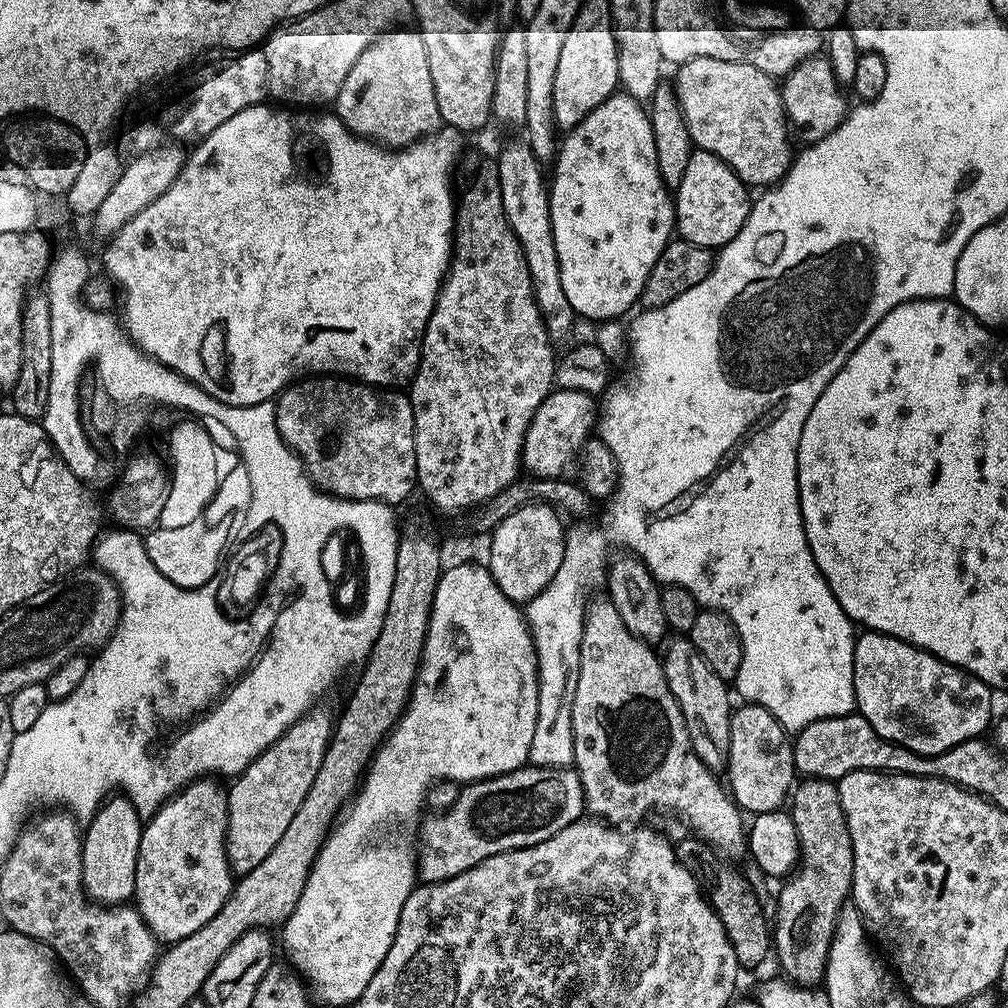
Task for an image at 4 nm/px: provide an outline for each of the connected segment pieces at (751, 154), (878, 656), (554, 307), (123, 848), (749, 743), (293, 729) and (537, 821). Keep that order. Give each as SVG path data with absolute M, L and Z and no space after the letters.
M699 56L683 61L679 67L674 79L674 91L693 145L699 151L714 154L726 162L726 166L730 166L730 170L745 186L772 186L783 180L792 167L794 151L788 145L790 125L784 114L777 81L758 70L755 63L743 64L739 58L719 60L713 56Z
M871 630L861 633L856 636L854 646L855 711L864 716L870 726L874 726L883 740L889 740L891 744L901 744L919 756L937 756L962 742L983 737L987 728L989 731L994 720L994 692L977 676L971 676L966 670L939 660L934 654L915 648L904 640Z
M527 143L508 144L501 150L496 160L496 169L502 190L502 210L506 210L508 224L524 251L524 261L532 279L532 292L536 295L536 305L540 308L540 317L548 327L553 341L560 339L572 328L574 313L566 294L562 291L562 278L558 270L558 254L554 250L554 234L550 222L548 205L549 189L546 178L538 170L539 163Z
M112 794L96 809L95 816L87 821L82 832L84 849L82 850L82 876L84 878L84 891L88 899L95 900L97 904L105 906L124 906L136 894L136 863L138 862L138 846L142 831L142 818L136 808L123 794Z
M744 702L733 711L726 784L732 799L745 813L775 812L785 807L794 788L792 779L796 780L798 776L792 745L789 733L777 722L774 714L762 706Z
M320 707L309 708L299 720L295 720L245 772L235 777L233 784L236 785L227 789L228 835L224 848L228 851L228 866L233 873L243 874L254 870L254 866L258 866L258 862L262 862L262 858L266 858L266 854L278 846L278 838L282 838L286 826L290 826L294 814L298 814L298 806L302 806L306 794L310 794L310 786L314 786L314 778L322 766L334 727L334 712Z
M525 766L488 780L473 780L441 816L423 817L418 828L418 876L425 884L449 880L494 854L529 848L585 815L584 787L575 767Z

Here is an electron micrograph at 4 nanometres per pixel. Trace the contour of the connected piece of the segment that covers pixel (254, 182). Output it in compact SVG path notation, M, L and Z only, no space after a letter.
M268 102L255 104L246 110L238 110L238 114L234 114L234 118L226 118L226 122L222 122L222 126L218 126L218 130L214 130L209 136L205 136L191 149L193 152L190 152L190 155L185 159L182 170L178 174L178 178L174 178L170 190L166 190L166 194L162 194L162 198L150 202L150 206L146 206L146 210L134 214L134 218L130 218L130 222L126 222L126 226L122 226L122 230L114 233L105 243L108 245L104 248L105 269L103 271L114 281L119 295L124 295L122 327L127 332L128 339L140 351L145 352L147 356L152 356L158 363L166 365L167 368L172 368L178 375L185 376L191 384L203 388L206 394L210 394L218 402L229 404L235 408L249 408L255 404L269 403L273 398L279 397L280 393L289 384L301 378L311 378L325 374L351 378L357 382L373 386L400 386L403 380L404 383L411 381L416 374L416 368L420 364L419 343L424 339L428 319L436 305L436 296L440 292L441 284L444 283L444 277L452 258L452 241L456 226L456 200L454 199L454 184L452 188L452 172L454 176L454 169L462 156L462 151L460 152L461 133L457 132L455 128L444 126L422 140L415 140L407 148L393 150L373 144L371 140L362 140L359 136L353 135L352 131L334 114L319 116L316 112L319 111L289 110L287 107L273 106Z

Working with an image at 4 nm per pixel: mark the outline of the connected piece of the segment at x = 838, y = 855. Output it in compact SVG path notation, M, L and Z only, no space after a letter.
M799 840L799 844L800 865L785 879L786 884L776 894L772 946L787 979L801 986L814 986L823 981L837 918L851 895L853 843L851 840Z

